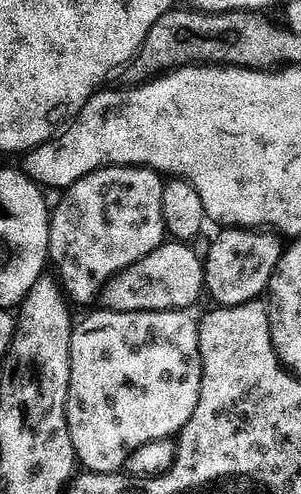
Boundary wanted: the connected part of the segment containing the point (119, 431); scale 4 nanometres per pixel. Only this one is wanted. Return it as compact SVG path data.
M185 309L173 311L141 311L140 313L112 313L98 311L91 313L83 322L75 325L75 334L71 340L71 390L67 396L67 422L73 439L78 464L89 473L117 473L126 466L135 450L154 441L174 438L187 428L189 419L197 411L203 386L203 360L199 346L199 321L194 312Z

